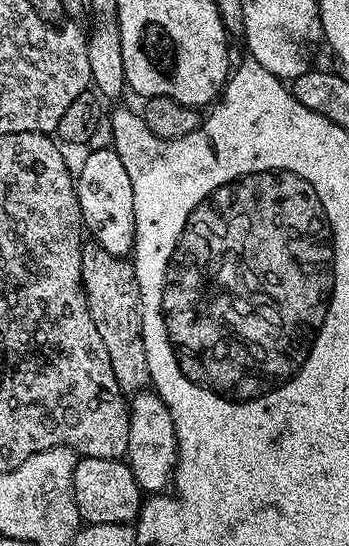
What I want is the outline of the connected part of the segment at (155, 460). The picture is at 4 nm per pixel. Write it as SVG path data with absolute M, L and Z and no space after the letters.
M145 389L133 394L130 399L130 441L126 462L134 473L134 481L138 481L141 492L160 493L164 486L173 482L176 474L176 461L180 454L178 441L174 433L174 421L170 421L170 409L162 401L162 397Z

